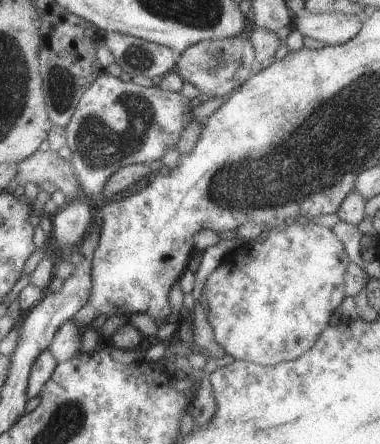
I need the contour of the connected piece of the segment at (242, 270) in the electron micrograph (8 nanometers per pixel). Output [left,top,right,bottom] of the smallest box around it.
[201,220,349,366]

